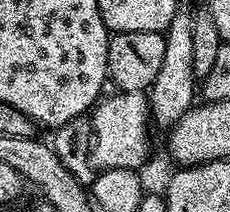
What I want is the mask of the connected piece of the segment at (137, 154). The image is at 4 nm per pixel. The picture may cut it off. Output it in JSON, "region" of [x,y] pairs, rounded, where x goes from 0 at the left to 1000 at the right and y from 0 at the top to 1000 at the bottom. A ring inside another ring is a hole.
{"region":[[[526,429],[513,458],[478,458],[422,481],[391,542],[400,590],[400,769],[422,811],[478,797],[622,792],[643,750],[643,599],[652,604],[652,509],[643,453],[622,429]]]}

